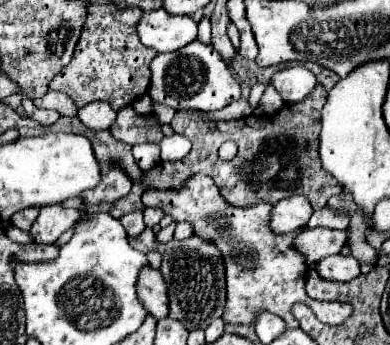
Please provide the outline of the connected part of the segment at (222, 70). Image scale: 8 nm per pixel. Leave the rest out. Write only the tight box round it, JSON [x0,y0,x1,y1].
[149,39,241,111]

